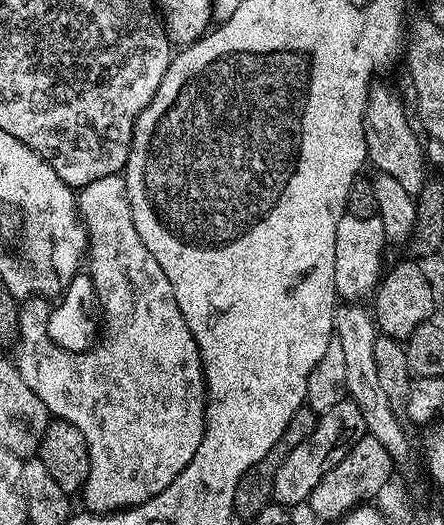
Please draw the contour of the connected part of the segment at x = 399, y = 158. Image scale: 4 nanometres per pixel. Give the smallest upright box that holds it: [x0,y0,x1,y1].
[365,86,427,193]

